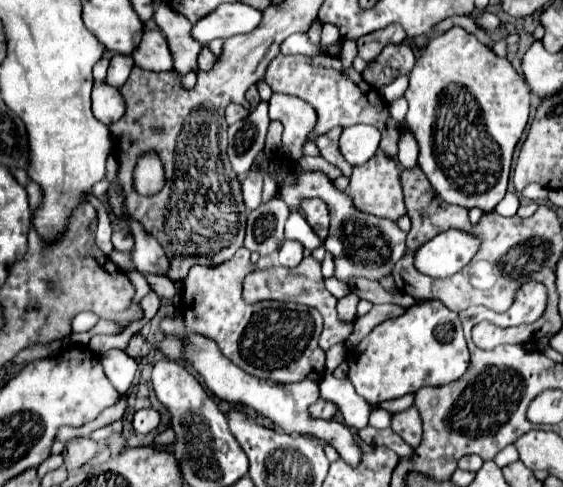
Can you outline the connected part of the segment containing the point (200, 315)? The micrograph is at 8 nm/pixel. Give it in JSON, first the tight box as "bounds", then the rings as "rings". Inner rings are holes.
{"bounds":[179,248,325,382],"rings":[[[241,248],[233,258],[215,268],[193,266],[189,270],[179,308],[185,316],[187,330],[213,338],[235,366],[257,378],[271,378],[275,382],[301,382],[309,378],[319,382],[325,374],[325,350],[317,344],[323,328],[321,314],[309,306],[275,300],[253,306],[245,304],[241,298],[241,282],[247,272],[273,266],[273,256],[261,256],[257,264],[251,264],[249,254],[247,248]]]}

